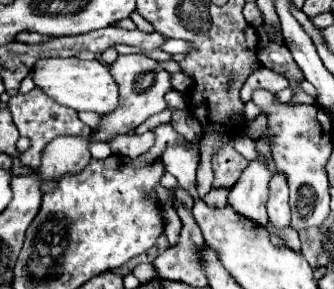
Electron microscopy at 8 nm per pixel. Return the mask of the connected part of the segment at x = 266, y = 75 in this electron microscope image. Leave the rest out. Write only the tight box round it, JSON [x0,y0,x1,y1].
[240,66,288,102]

